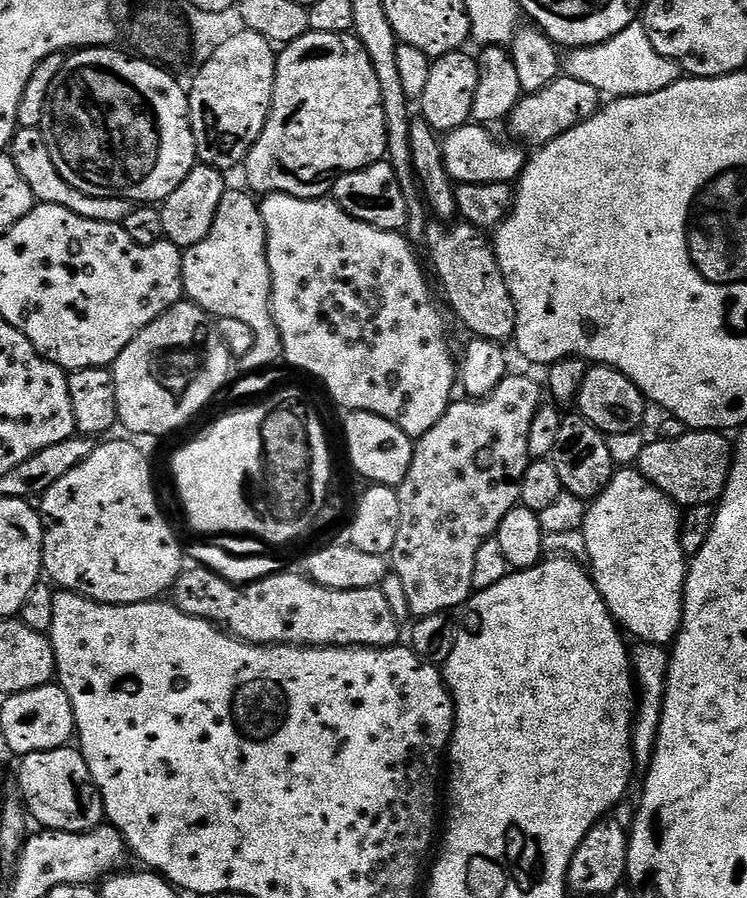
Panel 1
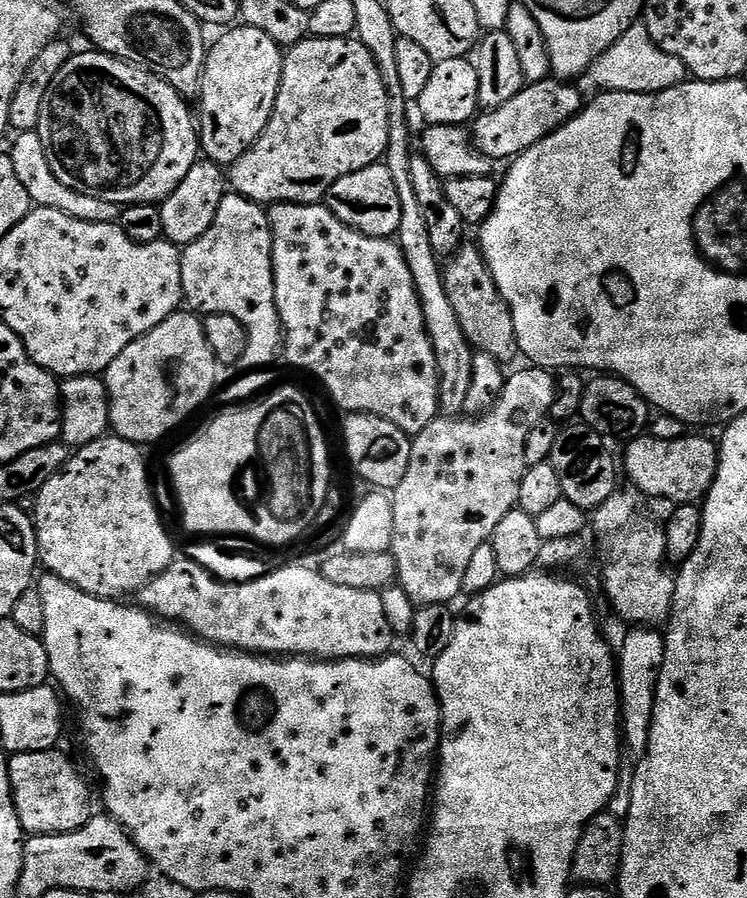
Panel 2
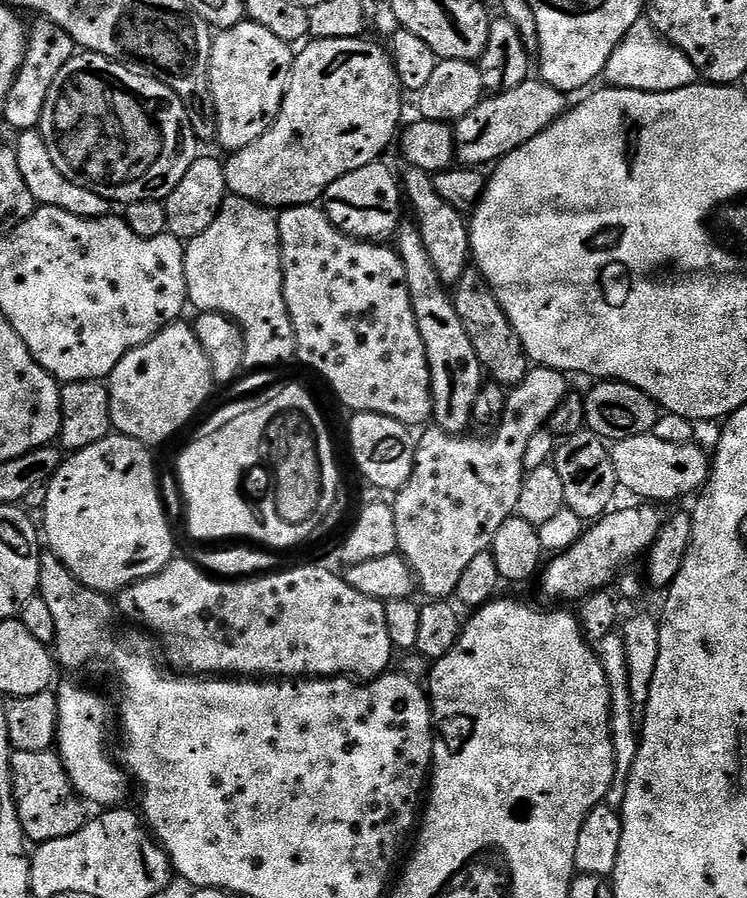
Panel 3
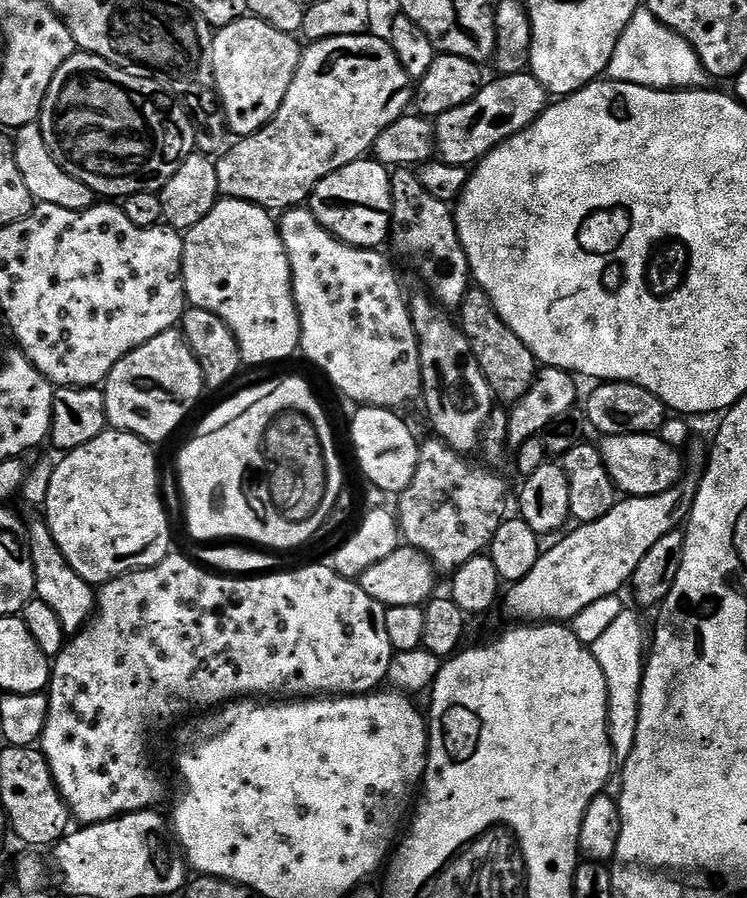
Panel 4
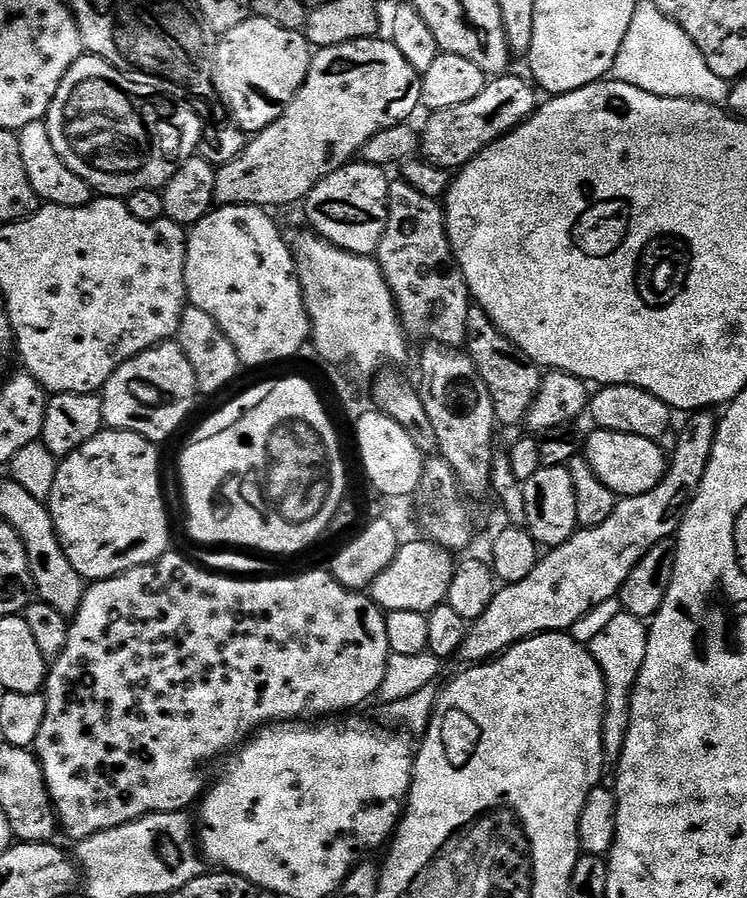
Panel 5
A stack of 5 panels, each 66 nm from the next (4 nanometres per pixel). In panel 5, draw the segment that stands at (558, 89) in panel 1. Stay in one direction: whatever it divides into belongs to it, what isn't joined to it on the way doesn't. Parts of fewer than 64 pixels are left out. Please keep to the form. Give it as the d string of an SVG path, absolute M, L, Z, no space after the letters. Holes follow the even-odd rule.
M501 74L485 83L482 94L462 106L450 106L441 112L433 112L419 133L419 155L434 167L459 170L469 164L484 148L507 132L513 132L523 124L538 107L537 89L527 79L513 74Z

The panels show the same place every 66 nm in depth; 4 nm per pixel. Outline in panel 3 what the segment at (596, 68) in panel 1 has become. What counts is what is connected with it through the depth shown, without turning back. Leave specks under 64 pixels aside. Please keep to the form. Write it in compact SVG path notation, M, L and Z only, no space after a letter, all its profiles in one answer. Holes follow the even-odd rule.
M641 22L635 24L610 54L604 67L603 79L614 88L629 88L643 92L669 92L679 88L688 88L697 83L696 67L682 54L680 49L668 43L652 29L651 24Z

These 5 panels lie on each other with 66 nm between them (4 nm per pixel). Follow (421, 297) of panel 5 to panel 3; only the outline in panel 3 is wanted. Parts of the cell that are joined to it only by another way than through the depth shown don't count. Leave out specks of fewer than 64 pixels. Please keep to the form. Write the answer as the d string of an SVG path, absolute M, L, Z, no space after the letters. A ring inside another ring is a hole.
M411 166L404 168L404 176L402 172L402 196L405 201L412 203L412 216L417 228L422 234L422 242L426 246L426 254L430 254L430 262L434 264L434 270L438 270L438 278L446 286L455 286L462 274L466 271L470 264L470 249L468 247L468 220L465 213L454 209L448 202L438 194L432 182L433 173L426 170L413 168Z

